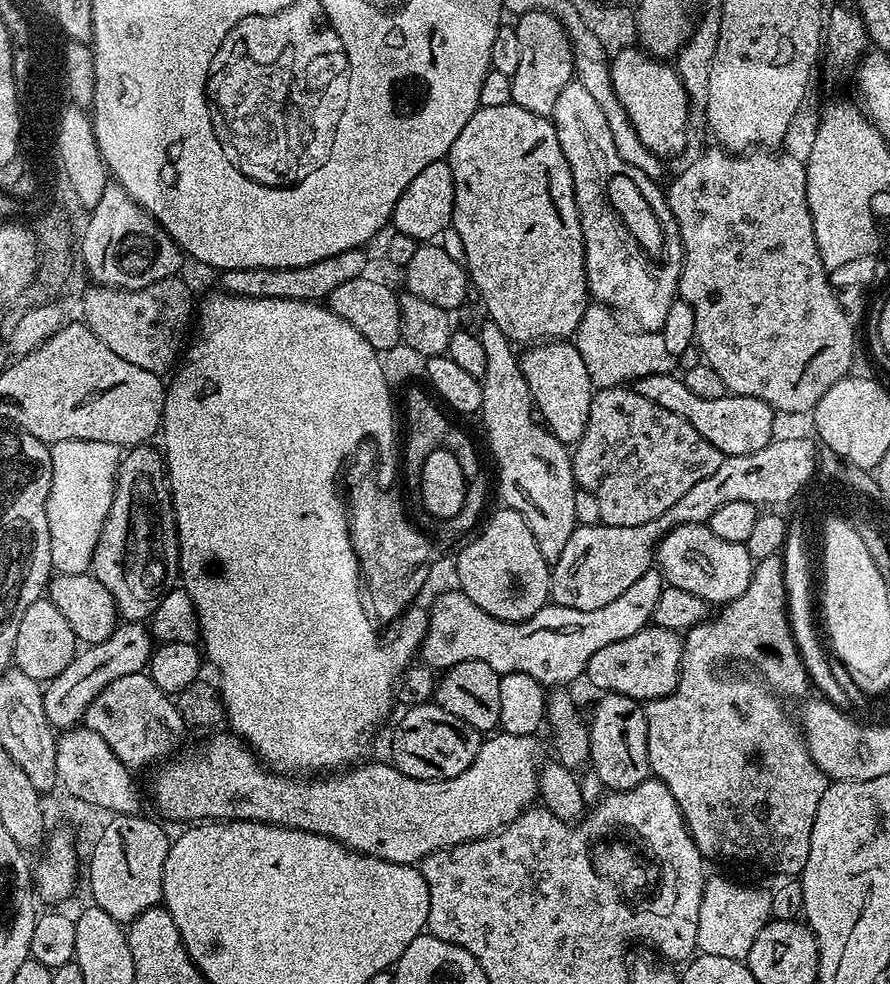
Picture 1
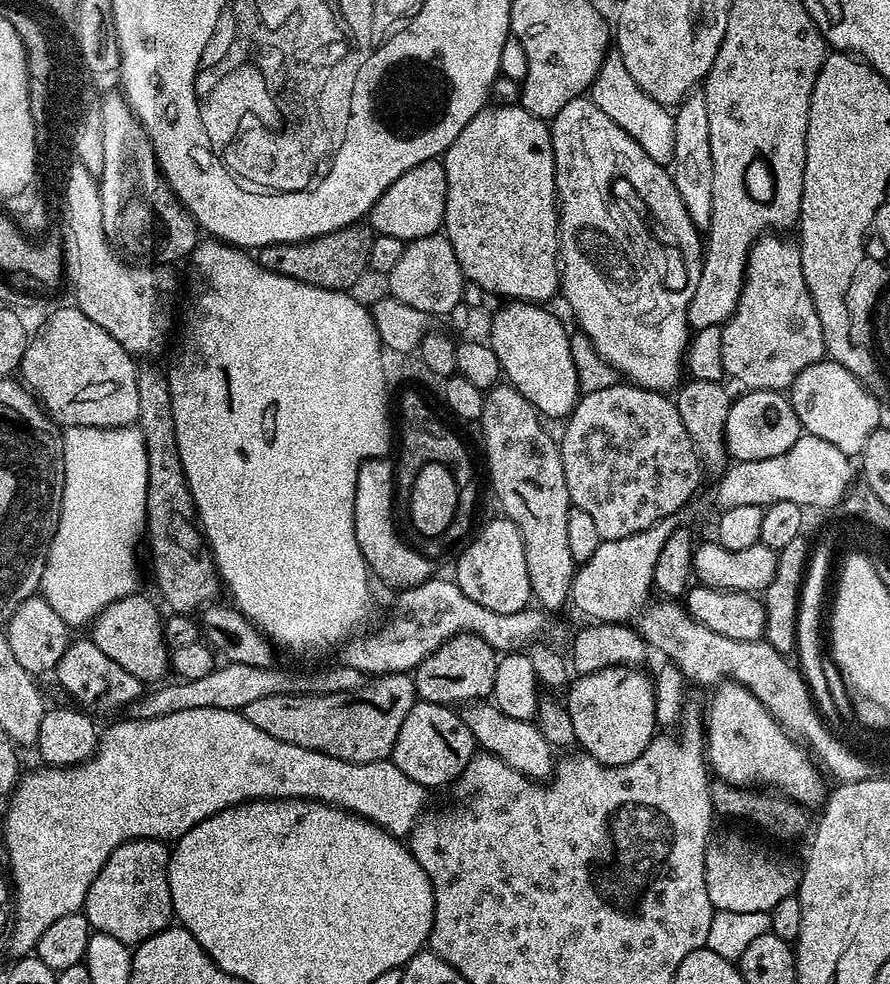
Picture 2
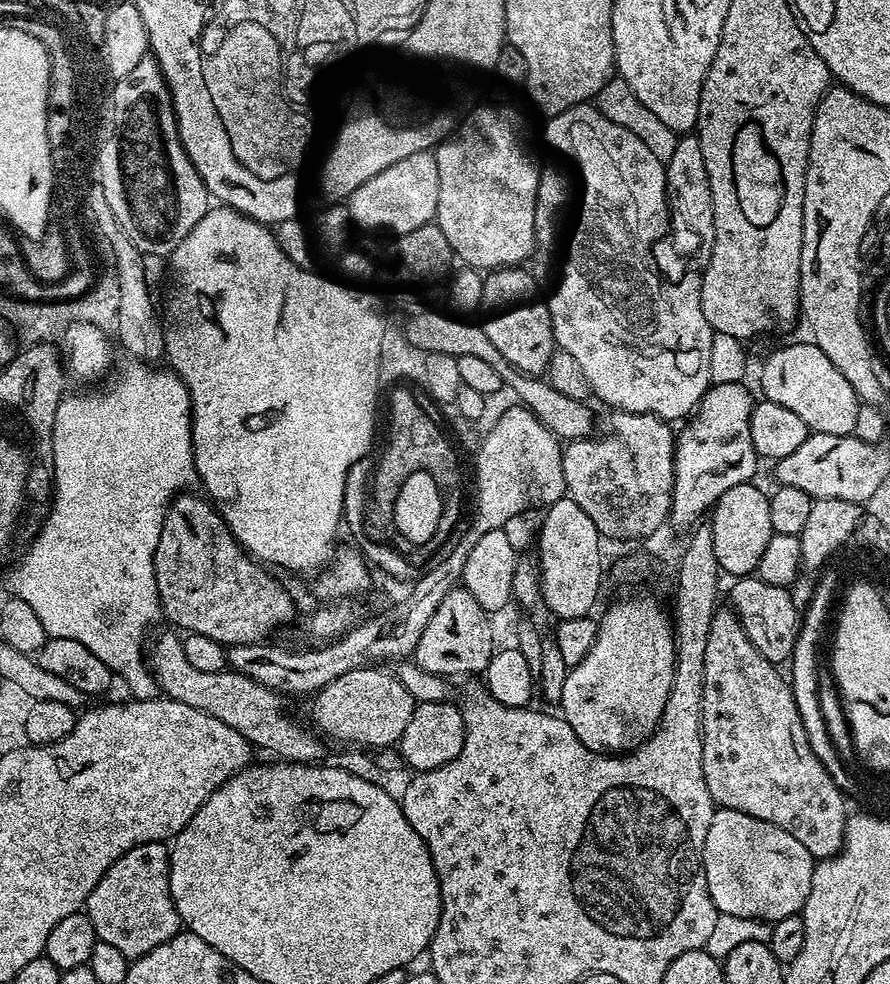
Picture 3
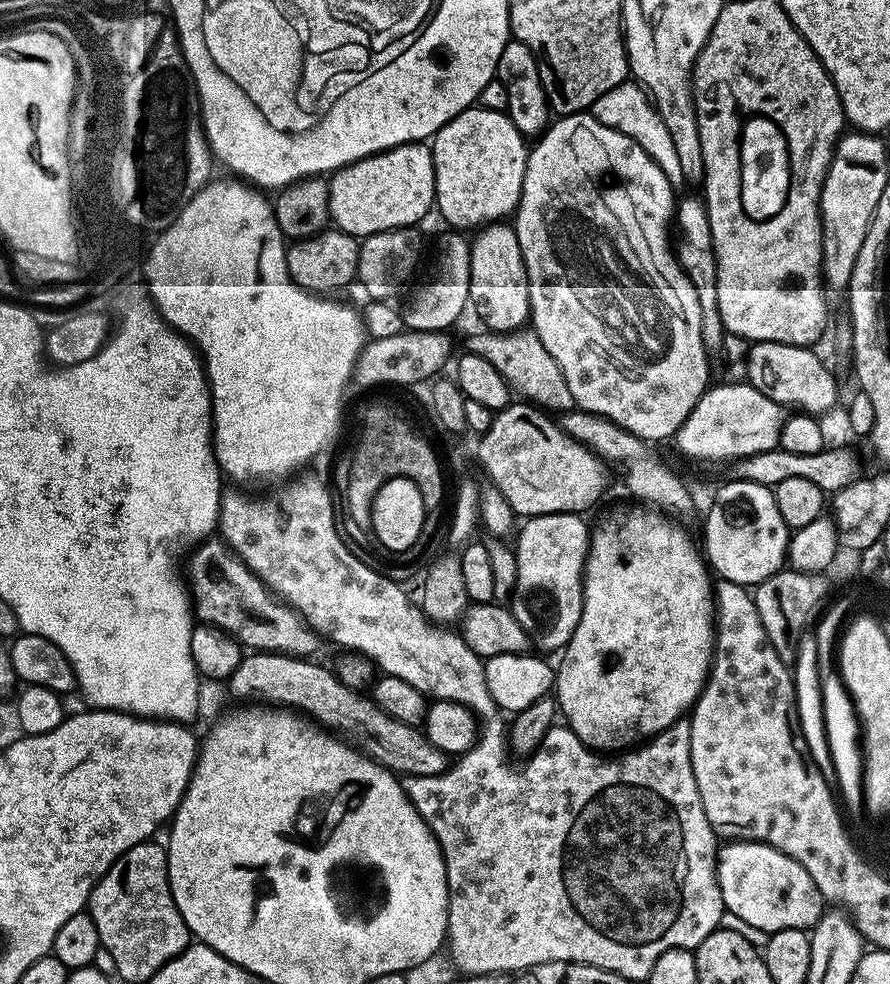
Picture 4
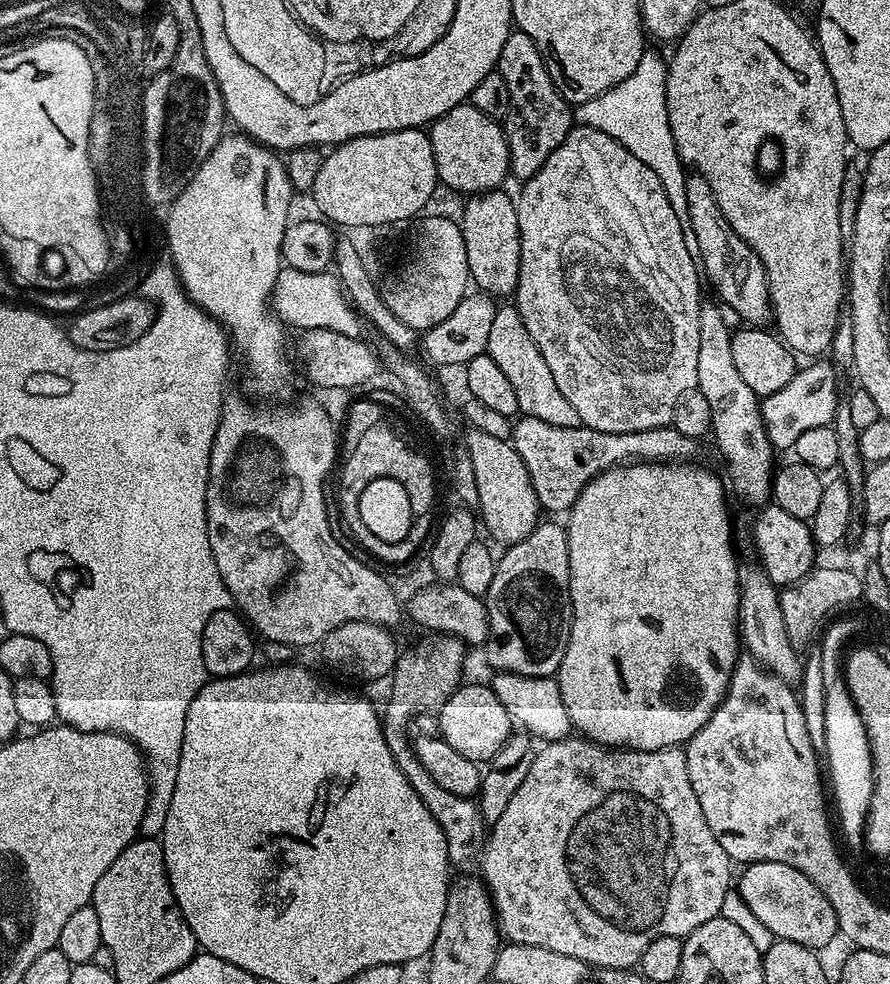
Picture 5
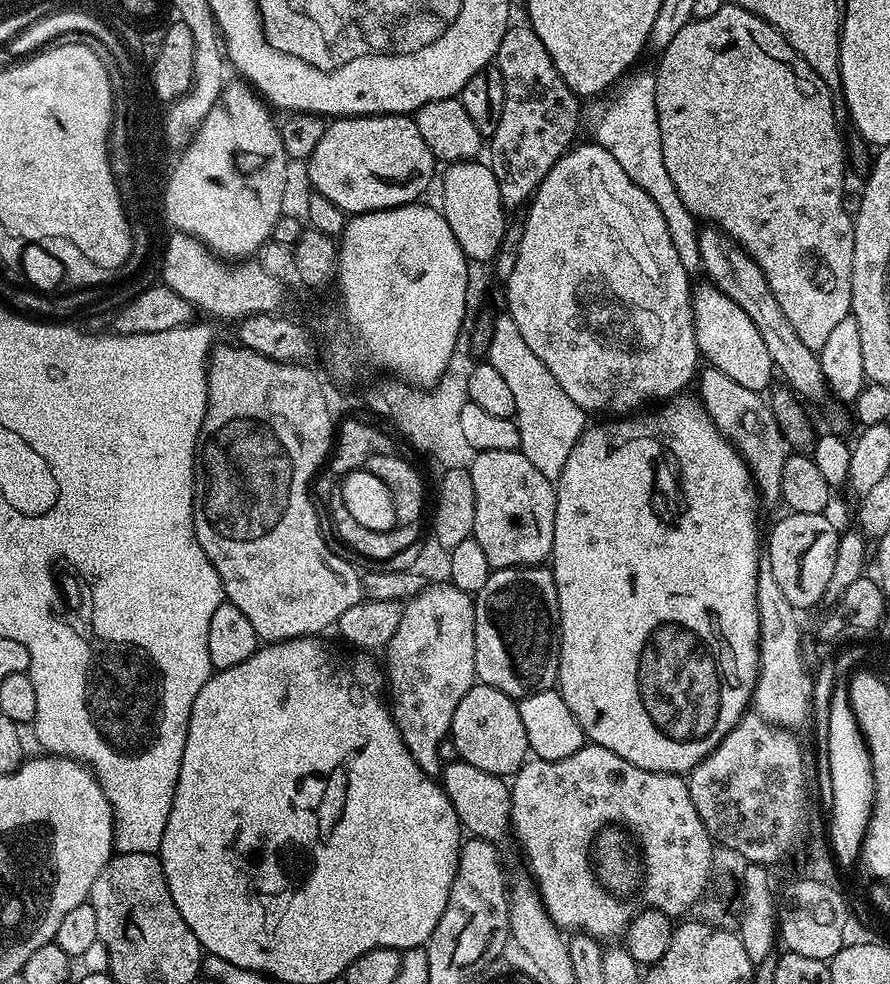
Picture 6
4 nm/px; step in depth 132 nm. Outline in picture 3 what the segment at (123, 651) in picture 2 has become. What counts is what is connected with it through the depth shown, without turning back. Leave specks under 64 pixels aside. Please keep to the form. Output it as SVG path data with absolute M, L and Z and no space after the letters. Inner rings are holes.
M164 632L157 638L152 648L152 664L150 660L152 678L167 699L186 702L186 706L194 706L194 710L202 710L218 718L218 722L226 722L226 726L238 730L238 734L257 749L277 752L281 761L311 764L321 759L321 737L315 731L307 732L284 713L281 693L233 670L207 672L190 666L190 662L186 662L183 639L172 632Z

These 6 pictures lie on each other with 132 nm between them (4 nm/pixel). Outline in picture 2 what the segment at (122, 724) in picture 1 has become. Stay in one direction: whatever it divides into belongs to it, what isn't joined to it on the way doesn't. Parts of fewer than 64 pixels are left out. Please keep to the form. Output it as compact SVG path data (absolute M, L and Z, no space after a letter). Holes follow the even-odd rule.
M91 638L73 639L69 643L66 654L62 654L54 670L55 676L57 682L77 700L75 703L92 714L127 709L129 704L140 699L142 695L142 681L134 678L130 670L122 670L122 666L118 666L114 658L106 658L106 654L98 650Z

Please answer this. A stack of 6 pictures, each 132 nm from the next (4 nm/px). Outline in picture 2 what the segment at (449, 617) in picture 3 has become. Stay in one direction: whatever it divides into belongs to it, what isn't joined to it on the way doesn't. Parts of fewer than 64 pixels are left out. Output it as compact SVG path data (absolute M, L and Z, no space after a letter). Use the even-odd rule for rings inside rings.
M469 632L458 634L450 638L434 654L427 656L423 662L414 670L417 697L426 704L446 704L449 706L463 706L472 701L487 701L494 690L494 670L498 653L495 648L490 647L480 636Z

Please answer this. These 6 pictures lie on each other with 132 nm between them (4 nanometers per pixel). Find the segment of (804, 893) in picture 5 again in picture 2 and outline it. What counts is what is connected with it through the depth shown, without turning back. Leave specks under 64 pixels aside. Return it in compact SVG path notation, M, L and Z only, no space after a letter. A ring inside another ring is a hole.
M728 832L725 836L713 835L709 841L706 862L706 888L713 909L730 913L771 913L774 906L799 887L799 871L782 856L744 836L735 836Z

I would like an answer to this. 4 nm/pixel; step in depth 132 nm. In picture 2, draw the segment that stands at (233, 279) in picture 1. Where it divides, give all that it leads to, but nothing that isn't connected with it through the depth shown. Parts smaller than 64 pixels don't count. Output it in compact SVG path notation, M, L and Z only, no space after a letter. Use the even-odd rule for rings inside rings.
M357 222L342 230L322 234L313 240L303 240L297 244L271 244L259 249L260 265L274 274L306 282L335 292L348 292L369 271L370 250L374 246L377 233L368 222Z

